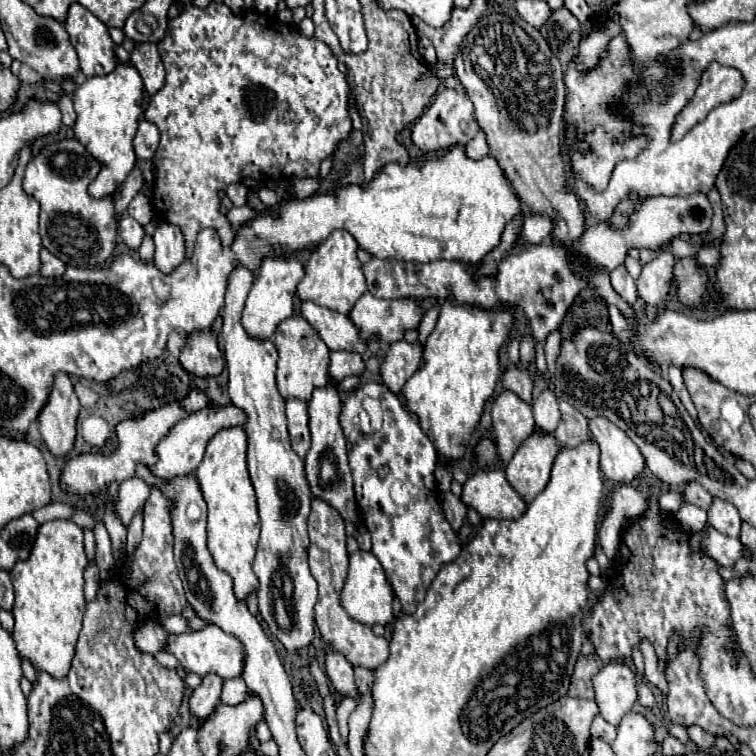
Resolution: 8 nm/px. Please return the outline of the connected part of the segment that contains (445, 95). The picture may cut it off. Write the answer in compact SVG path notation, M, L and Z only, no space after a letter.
M445 88L443 92L437 92L433 96L431 106L427 106L423 116L419 116L419 120L411 126L411 142L423 154L435 154L453 146L465 146L469 140L475 138L477 132L479 132L479 126L473 116L473 104L467 98L467 94L461 90Z

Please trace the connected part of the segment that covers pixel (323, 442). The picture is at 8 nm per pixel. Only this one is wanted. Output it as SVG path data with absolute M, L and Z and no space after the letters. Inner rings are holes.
M315 388L309 400L309 428L311 428L311 450L305 456L305 474L311 486L313 496L327 500L333 508L337 508L347 522L357 520L357 504L353 494L353 480L351 468L347 462L347 440L343 436L343 428L339 424L341 412L341 396L337 390Z

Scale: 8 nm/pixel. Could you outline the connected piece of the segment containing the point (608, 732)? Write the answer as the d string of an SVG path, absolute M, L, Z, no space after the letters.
M595 716L593 724L591 724L591 736L599 736L607 742L613 742L615 736L617 736L617 726L613 724L607 724L607 720L603 720L603 716Z

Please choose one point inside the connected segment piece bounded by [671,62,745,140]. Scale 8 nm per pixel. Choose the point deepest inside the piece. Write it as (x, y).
(719, 84)

